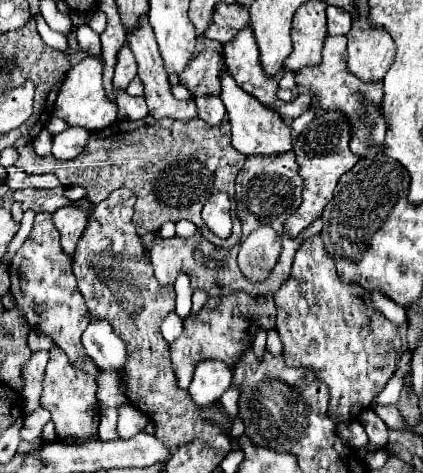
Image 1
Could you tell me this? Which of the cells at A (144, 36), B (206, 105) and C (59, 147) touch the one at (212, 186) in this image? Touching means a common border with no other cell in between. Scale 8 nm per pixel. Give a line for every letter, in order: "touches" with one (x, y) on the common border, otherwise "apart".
A: touches (172, 118)
B: touches (207, 123)
C: touches (77, 156)

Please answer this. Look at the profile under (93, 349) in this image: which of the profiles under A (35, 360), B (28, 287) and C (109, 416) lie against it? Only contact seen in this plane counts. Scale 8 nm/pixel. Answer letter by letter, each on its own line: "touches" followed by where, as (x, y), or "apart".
A: apart
B: touches (81, 340)
C: apart

